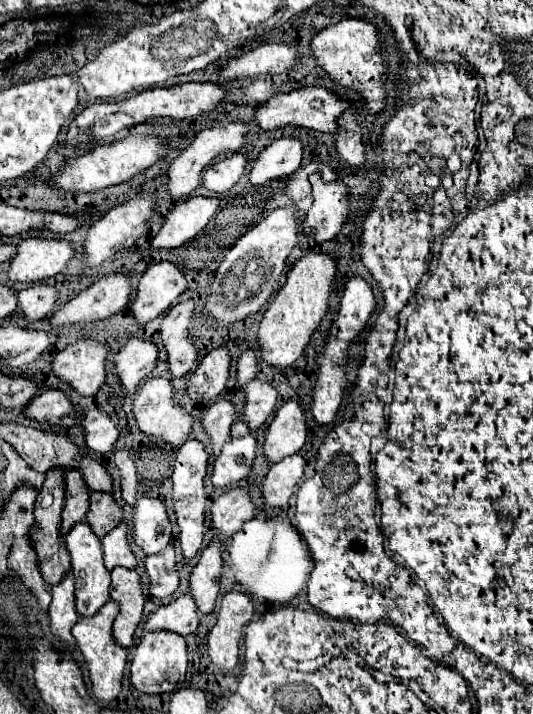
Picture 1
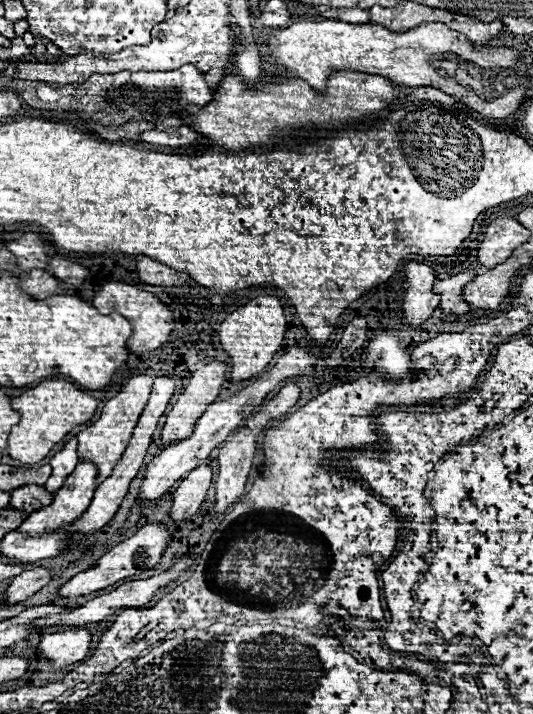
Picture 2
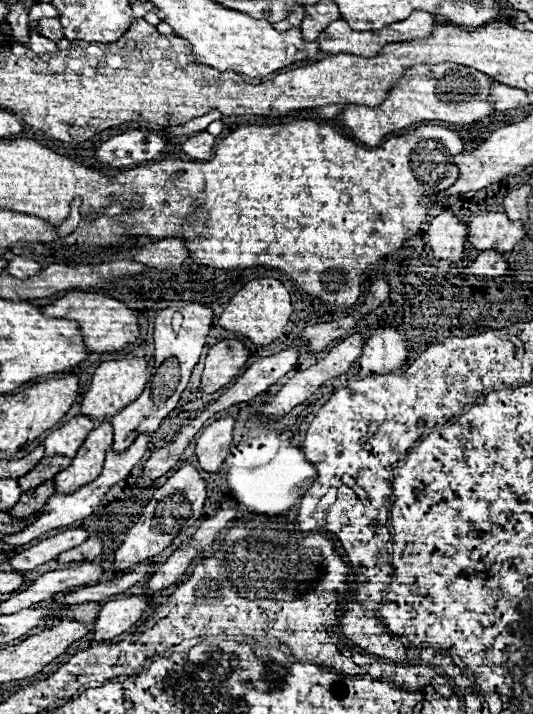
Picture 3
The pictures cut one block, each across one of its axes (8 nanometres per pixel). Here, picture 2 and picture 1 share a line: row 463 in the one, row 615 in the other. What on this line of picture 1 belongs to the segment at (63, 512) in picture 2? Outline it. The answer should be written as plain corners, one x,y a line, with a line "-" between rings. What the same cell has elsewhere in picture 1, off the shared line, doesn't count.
78,522
66,534
66,548
72,558
72,570
76,578
76,610
80,616
92,616
98,608
102,608
110,600
110,570
104,566
102,558
102,542
92,534
88,522

